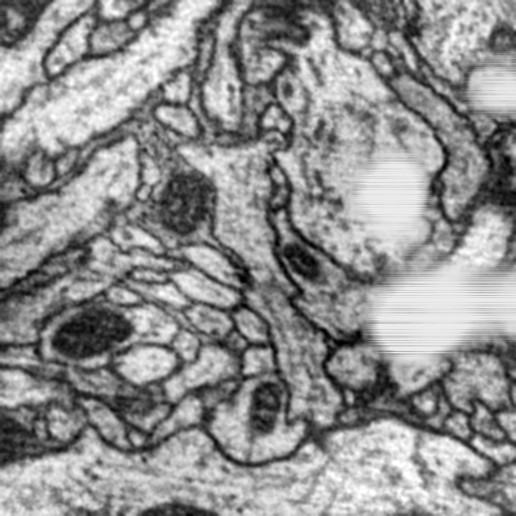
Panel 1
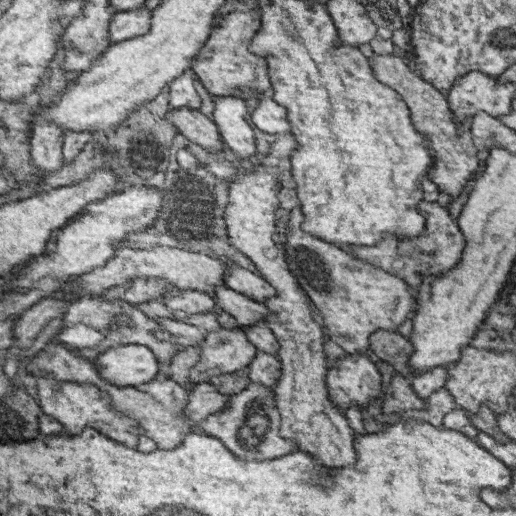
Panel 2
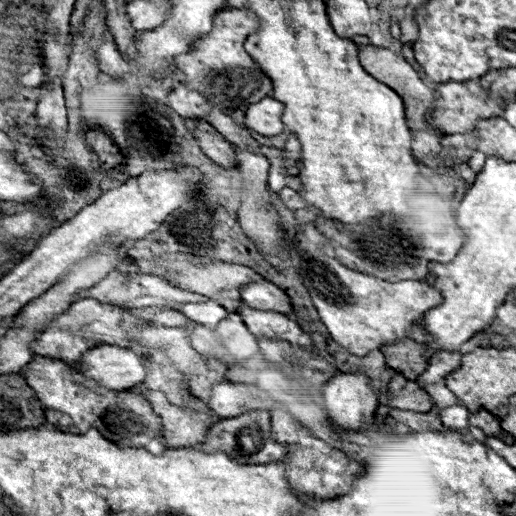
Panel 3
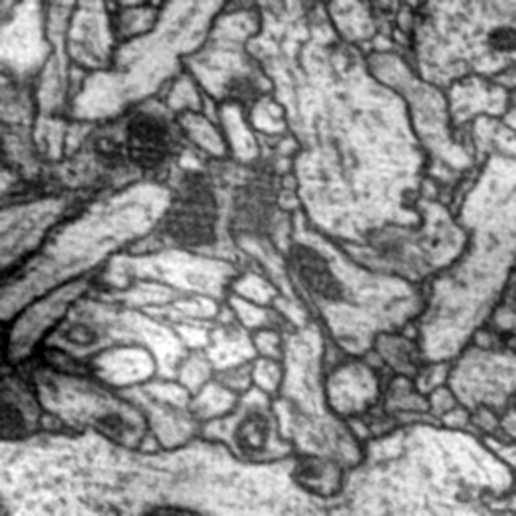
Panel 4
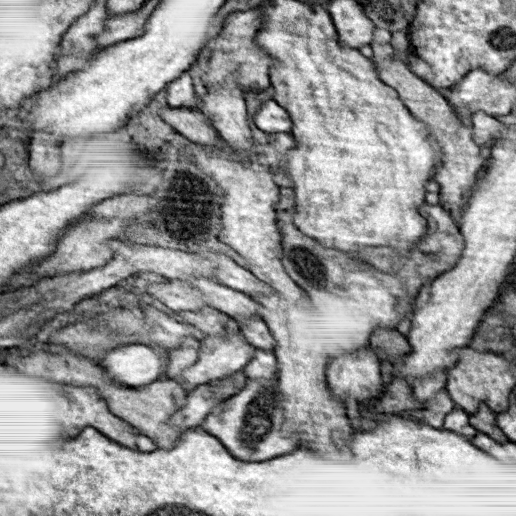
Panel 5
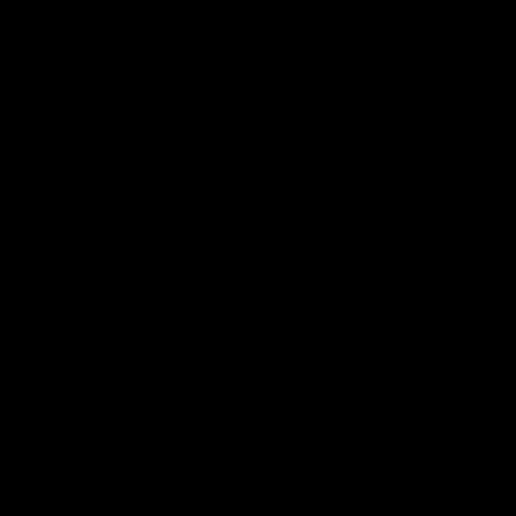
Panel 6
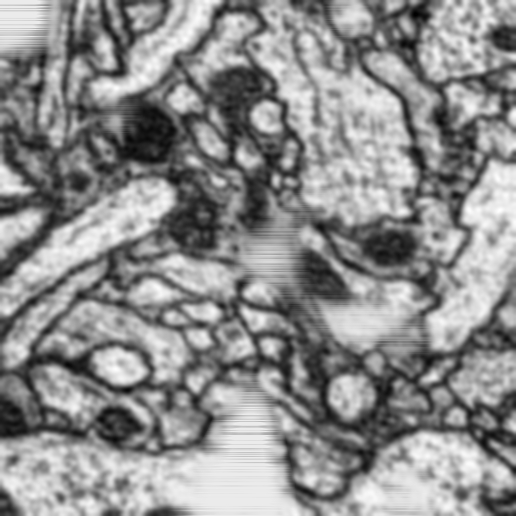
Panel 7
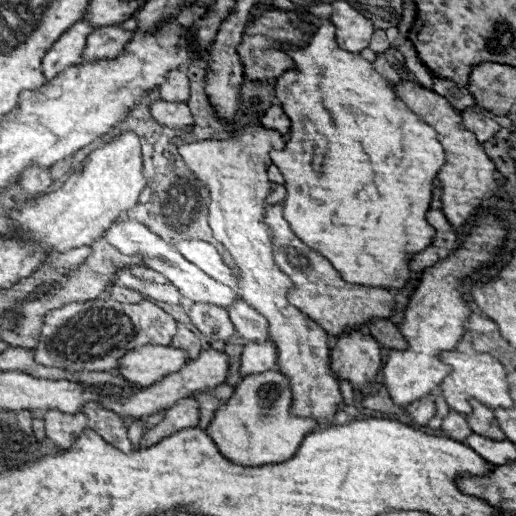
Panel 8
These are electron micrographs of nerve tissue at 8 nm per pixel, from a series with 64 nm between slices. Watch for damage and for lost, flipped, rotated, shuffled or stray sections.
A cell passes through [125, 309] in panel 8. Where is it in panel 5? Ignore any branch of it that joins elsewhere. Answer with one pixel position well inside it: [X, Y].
[92, 338]

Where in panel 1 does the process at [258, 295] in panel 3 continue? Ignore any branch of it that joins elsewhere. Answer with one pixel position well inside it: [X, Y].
[204, 257]

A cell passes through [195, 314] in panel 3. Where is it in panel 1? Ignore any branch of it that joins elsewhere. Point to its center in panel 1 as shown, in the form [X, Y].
[167, 293]

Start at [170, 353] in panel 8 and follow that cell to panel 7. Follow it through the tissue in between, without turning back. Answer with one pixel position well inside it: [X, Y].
[121, 368]

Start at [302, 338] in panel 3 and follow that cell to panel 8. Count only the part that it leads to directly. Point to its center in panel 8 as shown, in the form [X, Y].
[133, 239]

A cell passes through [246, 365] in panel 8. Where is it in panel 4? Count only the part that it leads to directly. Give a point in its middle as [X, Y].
[268, 373]

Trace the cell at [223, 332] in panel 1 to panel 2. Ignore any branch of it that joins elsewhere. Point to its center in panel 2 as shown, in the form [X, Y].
[209, 322]

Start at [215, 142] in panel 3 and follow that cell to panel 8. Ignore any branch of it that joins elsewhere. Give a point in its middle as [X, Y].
[178, 116]

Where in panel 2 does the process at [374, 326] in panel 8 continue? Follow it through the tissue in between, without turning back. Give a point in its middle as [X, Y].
[392, 347]

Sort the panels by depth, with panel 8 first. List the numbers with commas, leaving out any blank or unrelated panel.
8, 1, 5, 2, 4, 7, 3

